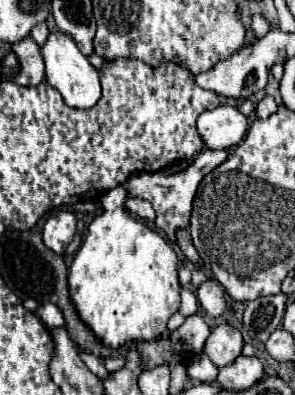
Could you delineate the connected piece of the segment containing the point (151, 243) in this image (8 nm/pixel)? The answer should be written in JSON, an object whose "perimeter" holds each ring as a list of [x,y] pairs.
{"perimeter":[[[114,187],[100,197],[100,213],[92,219],[86,229],[86,237],[70,265],[68,285],[72,301],[78,309],[80,319],[94,331],[94,335],[108,347],[122,347],[126,341],[152,341],[166,331],[170,315],[178,311],[180,305],[180,283],[176,273],[178,257],[164,237],[152,231],[138,217],[130,215],[124,207],[126,191]]]}

